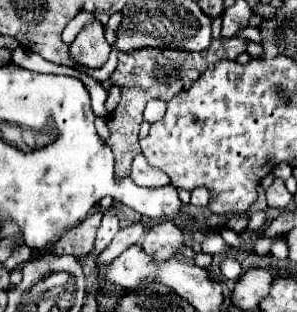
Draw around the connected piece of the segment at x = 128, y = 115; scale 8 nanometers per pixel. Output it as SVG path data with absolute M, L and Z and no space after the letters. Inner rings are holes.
M233 37L233 39L213 39L211 47L207 51L199 53L189 53L189 51L175 51L175 49L151 49L143 47L143 51L131 51L131 53L119 53L119 63L115 73L115 85L121 85L121 101L117 109L107 117L107 127L111 131L111 137L107 141L107 147L111 147L115 155L115 175L117 179L129 177L131 171L131 161L135 155L141 153L139 149L139 125L143 121L143 109L149 99L161 99L161 101L171 101L179 91L187 91L199 79L199 75L213 63L221 59L235 59L239 53L247 51L249 41L243 37ZM127 79L127 81L125 81Z

